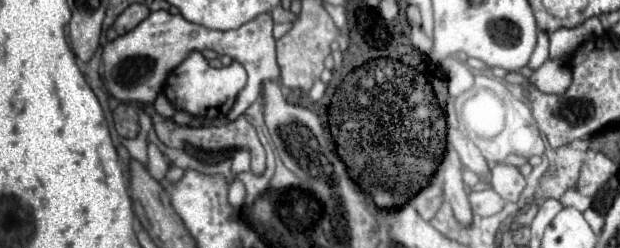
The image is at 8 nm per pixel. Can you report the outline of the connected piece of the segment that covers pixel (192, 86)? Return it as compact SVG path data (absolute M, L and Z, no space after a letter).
M192 52L166 80L164 94L176 106L190 114L206 114L208 118L226 112L222 106L232 106L238 92L246 86L246 68L240 62L232 62L224 68L212 68L200 52Z

